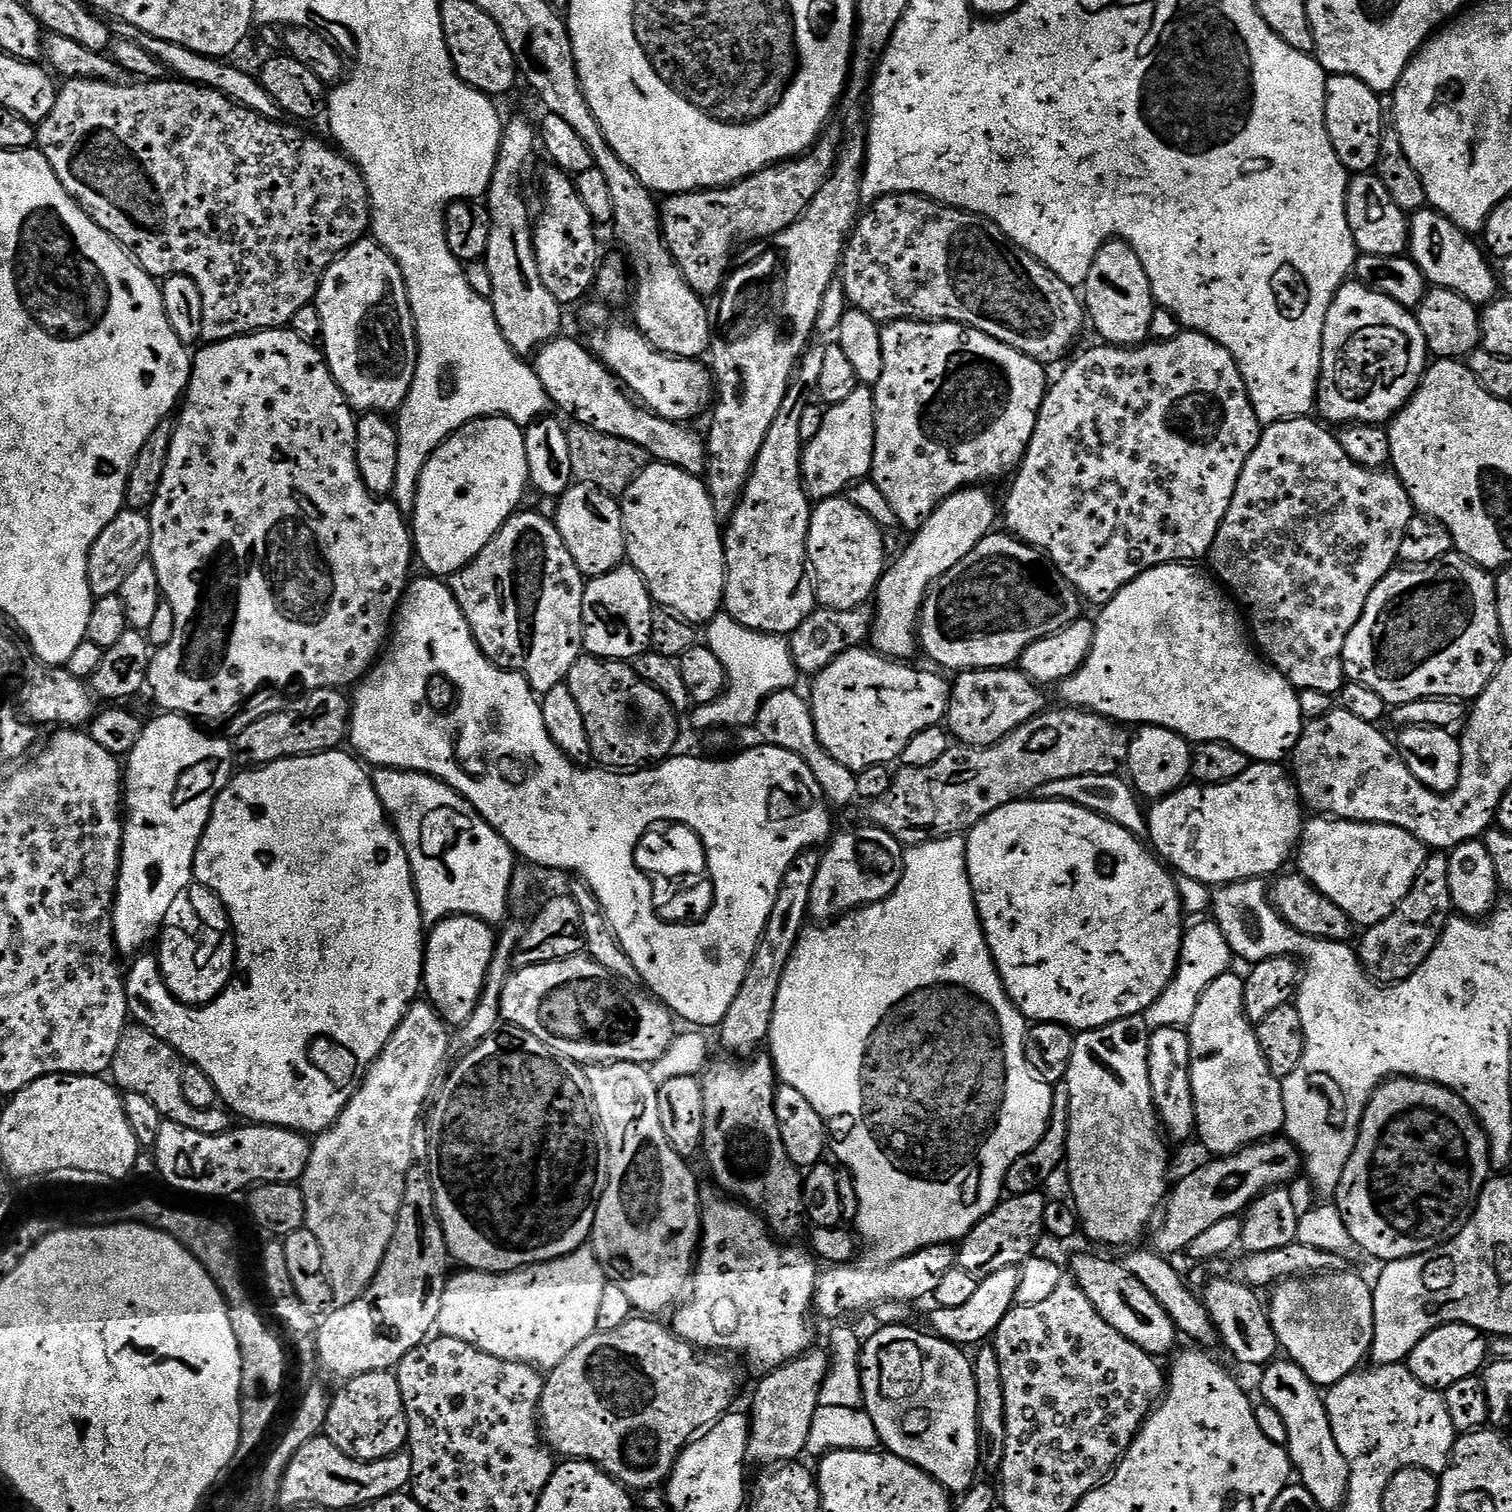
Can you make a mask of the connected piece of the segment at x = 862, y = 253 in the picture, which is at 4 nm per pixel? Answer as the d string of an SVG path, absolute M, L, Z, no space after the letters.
M895 192L889 196L883 196L881 200L871 201L869 208L872 209L869 212L867 209L856 221L856 229L852 232L852 236L844 248L844 263L840 265L838 279L844 283L844 296L849 305L862 310L862 314L869 316L877 324L883 326L892 324L896 320L931 320L933 322L949 320L951 324L964 324L1006 346L1014 346L1014 350L1034 358L1045 366L1058 363L1075 346L1084 324L1086 328L1086 313L1077 289L1071 284L1062 282L1062 278L1058 278L1058 274L1054 274L1054 270L1040 264L1038 258L1034 258L1026 250L1022 250L1008 238L997 224L990 222L985 216L979 216L961 208L946 208L934 200L928 200L924 196L915 196L909 192Z

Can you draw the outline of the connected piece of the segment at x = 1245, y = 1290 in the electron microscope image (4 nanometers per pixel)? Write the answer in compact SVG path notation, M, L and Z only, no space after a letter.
M1235 1278L1216 1280L1207 1285L1208 1290L1202 1294L1202 1299L1208 1308L1210 1318L1220 1335L1220 1344L1240 1364L1248 1368L1263 1369L1277 1359L1281 1351L1280 1340L1272 1328L1272 1318L1269 1309L1260 1301L1261 1293L1249 1288Z

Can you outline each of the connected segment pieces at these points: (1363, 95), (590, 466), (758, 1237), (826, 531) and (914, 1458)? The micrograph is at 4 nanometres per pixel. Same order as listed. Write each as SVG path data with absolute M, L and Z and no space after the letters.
M1346 75L1328 76L1325 125L1335 153L1349 173L1366 174L1376 167L1384 129L1379 100L1379 95L1360 79Z
M575 422L567 425L570 442L570 470L575 483L585 484L591 488L602 490L608 496L617 498L646 470L650 457L642 446L634 446L634 442L626 442L626 438L614 438L614 434L602 434L598 430L590 430L590 426L582 426Z
M720 1194L715 1195L709 1200L707 1197L700 1209L700 1247L690 1281L692 1301L689 1304L681 1303L671 1313L670 1327L697 1350L707 1350L712 1354L741 1352L748 1356L750 1371L767 1374L791 1360L797 1360L813 1347L812 1316L818 1264L807 1251L804 1253L800 1248L792 1248L796 1246L777 1243L763 1219L748 1205Z
M846 498L822 500L813 507L808 531L808 563L819 607L854 610L873 599L886 567L883 534L881 525L875 524Z
M907 1323L884 1324L873 1334L869 1340L863 1341L860 1349L860 1370L862 1382L862 1394L864 1395L862 1408L873 1419L874 1427L880 1436L880 1443L892 1455L918 1466L926 1475L932 1476L942 1487L947 1488L949 1493L963 1494L977 1483L980 1459L978 1458L978 1390L974 1386L974 1370L967 1352L961 1345L952 1344L941 1336L929 1334L927 1331L919 1332L916 1328L907 1328Z

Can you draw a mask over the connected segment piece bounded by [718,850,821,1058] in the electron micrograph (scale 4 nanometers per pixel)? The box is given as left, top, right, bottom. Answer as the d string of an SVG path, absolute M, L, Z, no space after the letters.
M816 850L799 852L790 870L786 870L784 881L778 890L778 898L774 902L774 910L770 910L766 930L746 970L746 978L742 978L742 986L738 994L734 994L734 1002L730 1002L730 1010L726 1010L726 1018L718 1026L720 1044L726 1051L736 1055L733 1057L751 1057L759 1049L756 1047L759 1044L761 1047L768 1039L778 990L782 986L782 974L786 974L786 966L794 954L800 934L810 920L810 890L814 890L814 878L818 874L820 858L821 853Z

